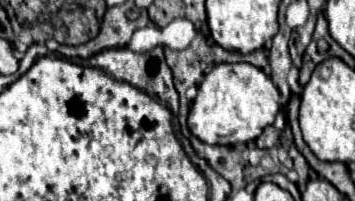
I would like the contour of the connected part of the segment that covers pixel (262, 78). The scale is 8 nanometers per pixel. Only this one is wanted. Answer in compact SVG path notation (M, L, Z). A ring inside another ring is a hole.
M220 63L220 65L214 65L214 69L198 85L198 95L194 97L190 115L188 115L188 129L194 137L198 137L202 143L208 143L208 145L248 143L248 141L254 141L264 131L264 127L274 123L278 111L280 111L280 91L272 83L272 79L264 75L262 69L250 63L234 63L234 65Z

